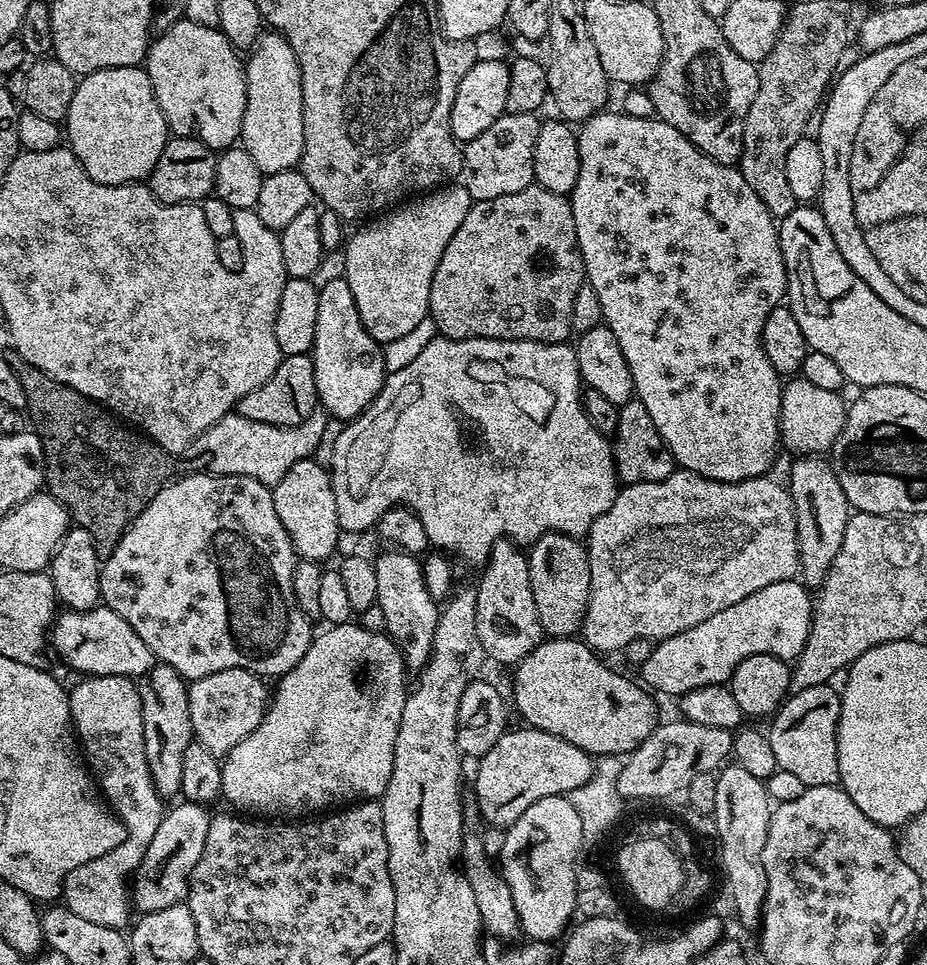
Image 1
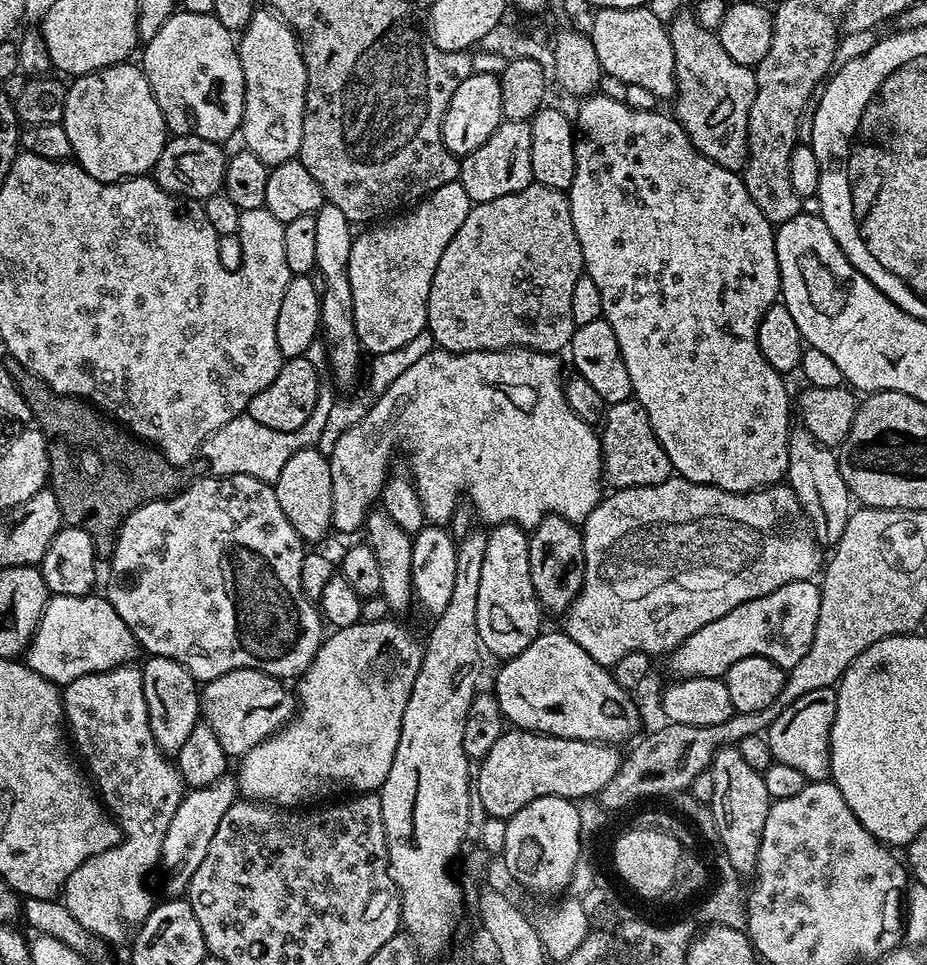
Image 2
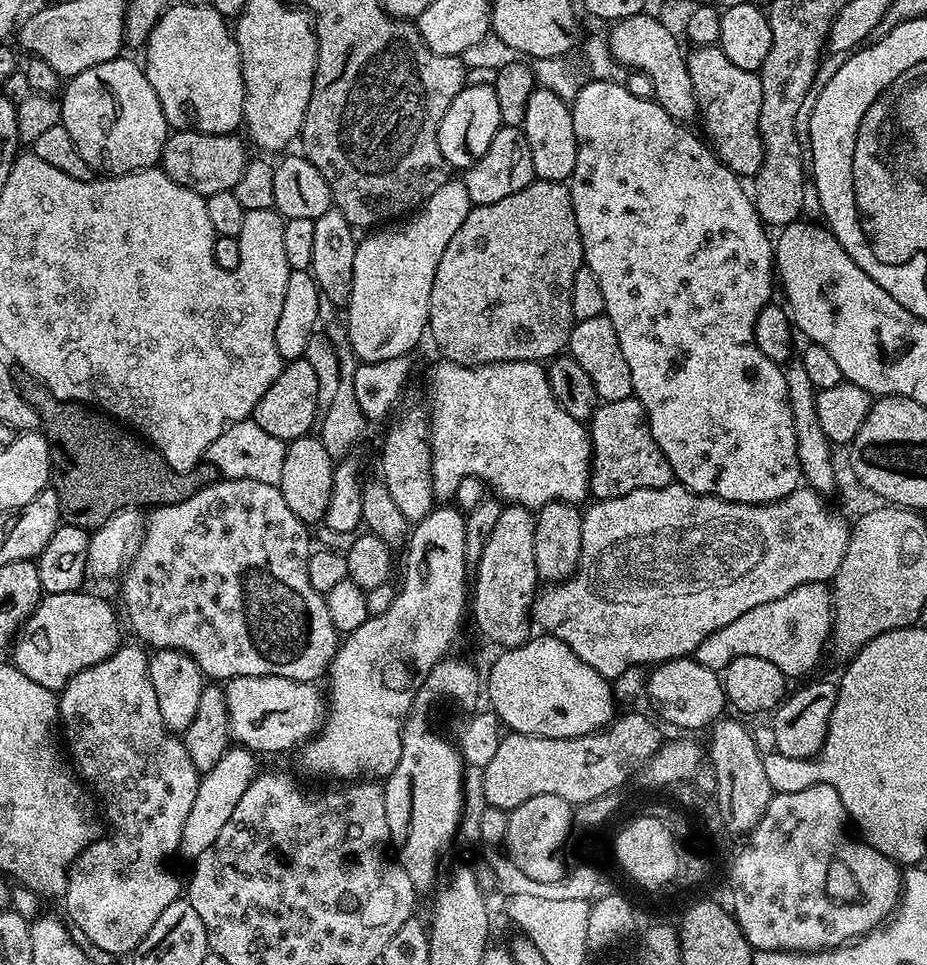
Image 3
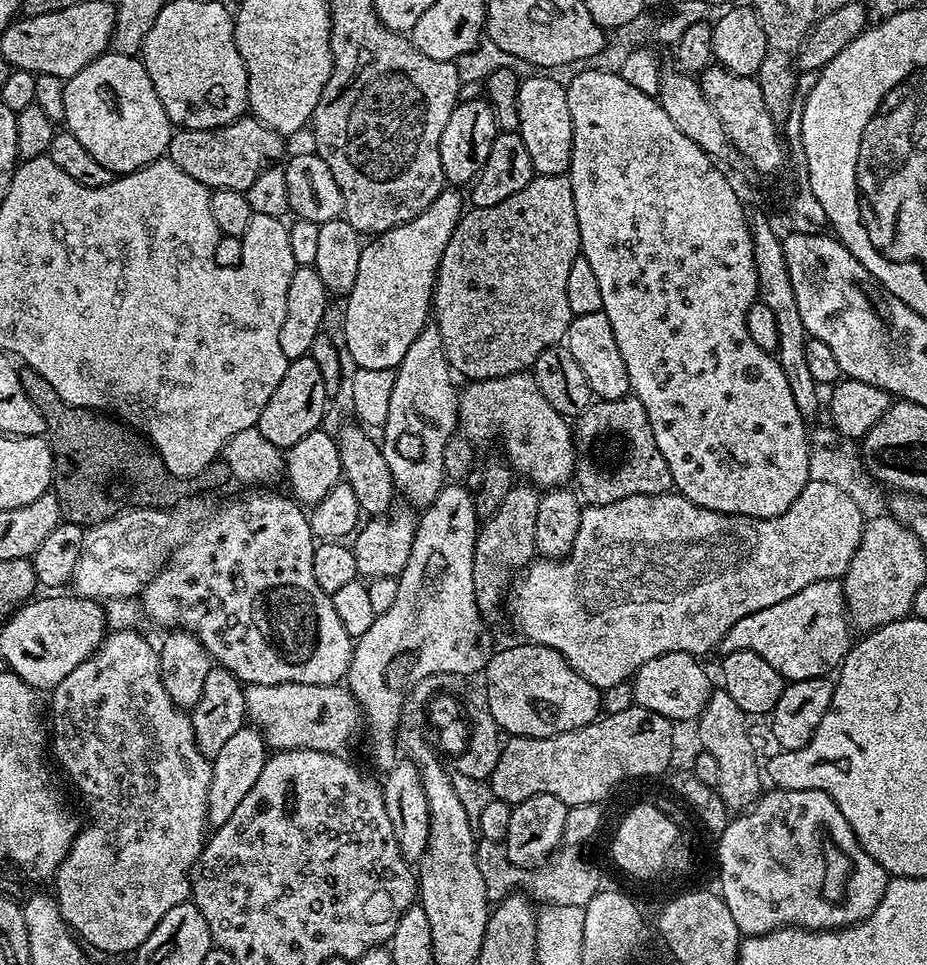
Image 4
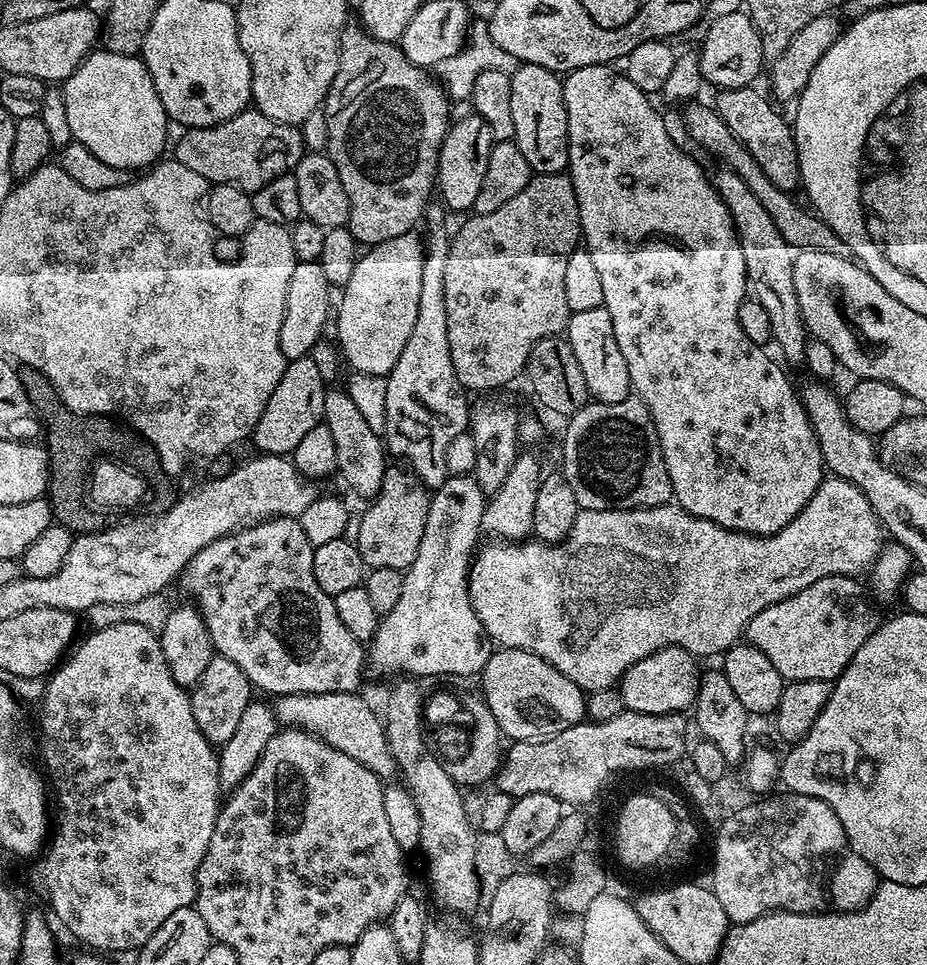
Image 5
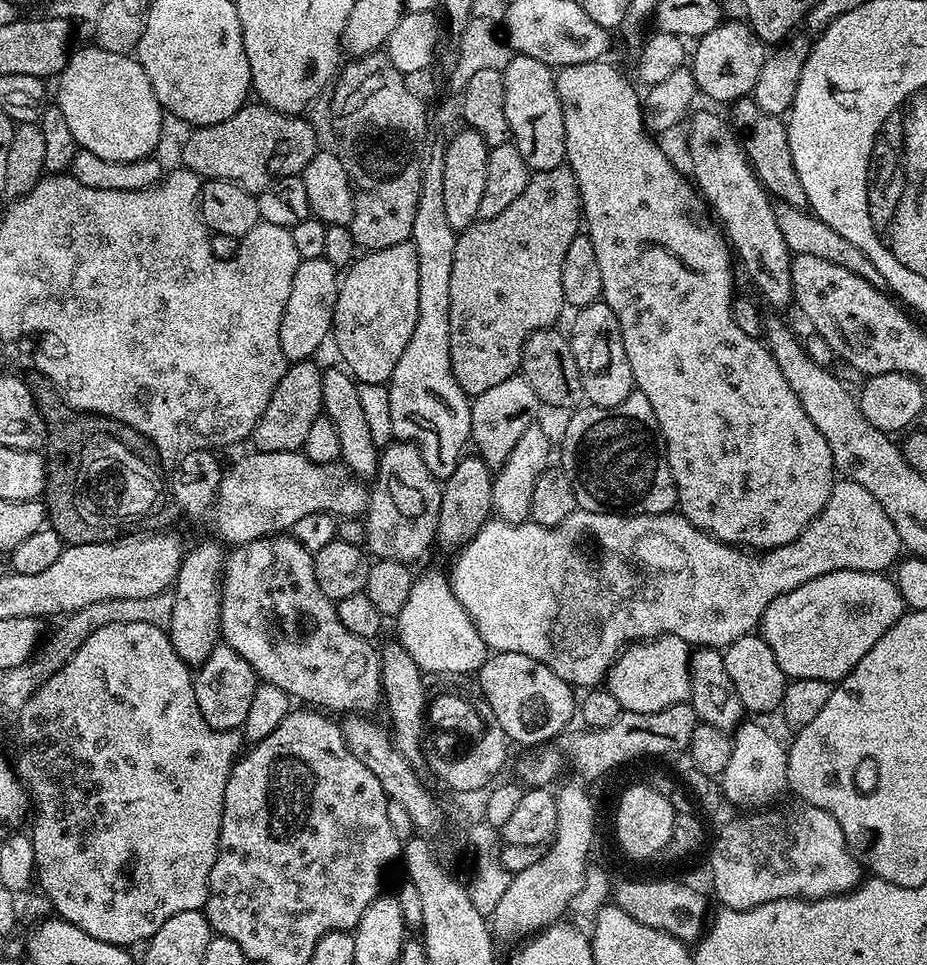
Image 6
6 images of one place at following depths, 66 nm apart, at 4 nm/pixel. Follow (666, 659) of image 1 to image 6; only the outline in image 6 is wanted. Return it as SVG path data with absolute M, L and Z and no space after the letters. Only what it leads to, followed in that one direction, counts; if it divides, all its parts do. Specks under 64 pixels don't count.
M834 570L774 598L762 614L758 634L774 650L785 677L839 682L862 662L870 646L902 619L905 611L904 599L891 575Z

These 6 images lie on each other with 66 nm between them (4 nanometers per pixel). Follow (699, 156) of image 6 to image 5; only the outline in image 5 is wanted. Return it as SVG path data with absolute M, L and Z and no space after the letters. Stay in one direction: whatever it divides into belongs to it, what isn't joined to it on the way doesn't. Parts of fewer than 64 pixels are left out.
M729 170L721 171L714 176L716 193L722 198L722 202L726 202L730 218L736 227L742 256L746 258L751 295L758 302L762 302L766 314L770 314L772 339L775 347L780 347L780 352L784 355L783 363L803 365L810 333L804 326L802 310L798 306L798 290L794 290L794 262L797 249L790 247L786 238L778 234L778 226L774 226L774 221L770 219L770 214L766 214L762 202L754 198L750 186L746 186L746 182L738 178L738 174Z

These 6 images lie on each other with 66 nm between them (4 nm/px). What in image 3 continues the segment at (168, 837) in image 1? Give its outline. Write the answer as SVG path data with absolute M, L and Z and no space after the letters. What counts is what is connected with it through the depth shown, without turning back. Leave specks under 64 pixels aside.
M230 746L226 750L226 754L222 754L218 766L214 766L214 770L201 775L194 806L190 806L186 826L182 826L179 851L181 857L201 856L212 845L214 838L218 838L222 826L226 826L226 822L230 822L230 814L234 814L234 809L238 807L242 794L246 794L250 782L255 780L258 775L256 760L258 760L257 753L252 752L249 748Z

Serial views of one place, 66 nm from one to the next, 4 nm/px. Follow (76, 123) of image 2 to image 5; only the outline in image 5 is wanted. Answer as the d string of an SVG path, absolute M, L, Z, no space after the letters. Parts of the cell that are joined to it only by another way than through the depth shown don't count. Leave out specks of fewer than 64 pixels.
M93 50L76 67L74 74L63 81L62 91L66 98L66 118L70 121L73 141L86 146L86 150L90 150L97 158L102 158L106 166L144 170L165 155L164 143L168 140L170 121L162 106L162 98L158 98L158 90L154 90L154 82L139 55Z

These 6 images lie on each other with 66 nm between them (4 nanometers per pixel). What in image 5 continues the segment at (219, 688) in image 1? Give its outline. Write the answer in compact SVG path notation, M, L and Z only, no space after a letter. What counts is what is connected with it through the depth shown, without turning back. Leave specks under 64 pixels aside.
M331 692L330 694L290 694L278 696L274 700L274 711L277 721L289 728L301 728L313 736L319 736L334 750L342 750L354 758L366 770L370 770L381 781L388 782L398 769L390 754L390 746L386 742L384 721L356 692Z

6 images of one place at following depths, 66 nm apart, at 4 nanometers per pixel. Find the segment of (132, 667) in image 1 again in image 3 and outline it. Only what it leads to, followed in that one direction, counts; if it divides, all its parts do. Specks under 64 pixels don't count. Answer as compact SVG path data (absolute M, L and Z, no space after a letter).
M88 591L45 595L16 633L10 660L26 678L30 678L30 682L62 690L74 674L110 658L121 647L120 624L116 621L115 610L102 597Z

